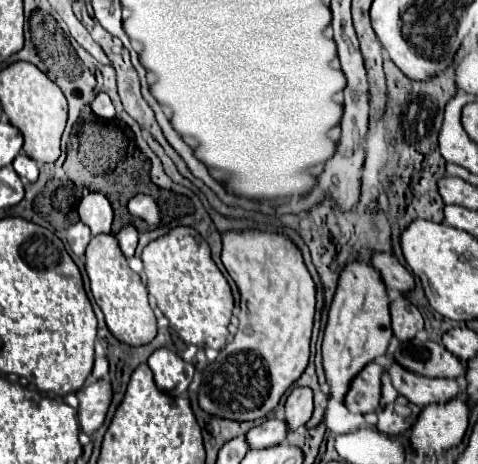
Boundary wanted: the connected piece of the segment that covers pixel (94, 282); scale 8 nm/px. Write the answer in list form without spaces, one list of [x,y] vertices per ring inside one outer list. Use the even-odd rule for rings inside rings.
[[[98,234],[90,240],[86,248],[86,272],[90,278],[90,288],[96,304],[102,308],[106,324],[114,338],[124,344],[150,344],[156,336],[156,316],[148,304],[148,292],[140,276],[128,268],[126,258],[122,256],[118,242],[110,234]]]

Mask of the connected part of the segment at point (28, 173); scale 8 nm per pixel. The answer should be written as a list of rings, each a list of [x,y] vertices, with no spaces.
[[[20,154],[20,156],[16,156],[14,158],[14,162],[12,162],[12,166],[14,166],[14,170],[16,170],[16,174],[22,178],[22,182],[36,182],[38,180],[38,166],[36,166],[36,162],[32,160],[32,158],[28,158],[26,154]]]

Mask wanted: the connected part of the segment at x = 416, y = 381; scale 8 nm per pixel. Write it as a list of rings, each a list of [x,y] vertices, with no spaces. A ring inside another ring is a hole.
[[[398,364],[390,366],[392,384],[396,390],[406,396],[416,406],[428,406],[428,404],[446,404],[448,400],[454,400],[462,394],[462,388],[452,378],[426,378],[418,376],[414,372],[404,370]]]

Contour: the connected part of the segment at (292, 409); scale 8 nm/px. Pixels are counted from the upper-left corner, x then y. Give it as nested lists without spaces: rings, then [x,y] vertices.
[[[294,388],[284,404],[284,420],[288,430],[296,430],[304,426],[312,416],[312,390],[310,388]]]

